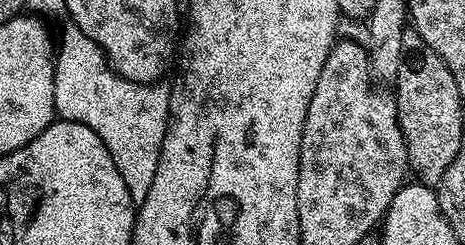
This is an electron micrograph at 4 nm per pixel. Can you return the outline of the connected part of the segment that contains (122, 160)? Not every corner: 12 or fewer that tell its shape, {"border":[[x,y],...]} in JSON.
{"border":[[75,22],[55,115],[104,140],[131,200],[152,188],[170,86],[133,82]]}

